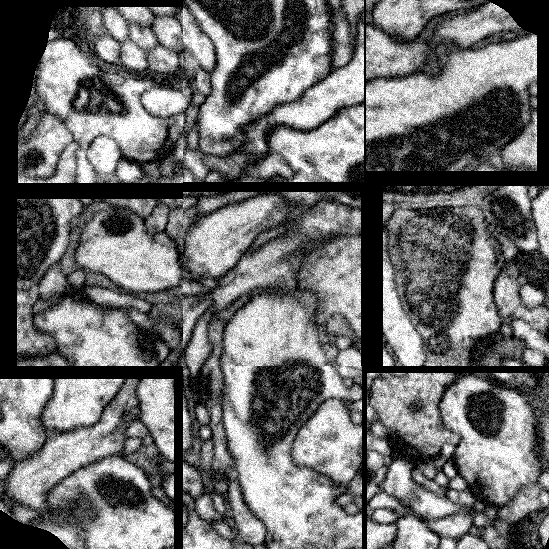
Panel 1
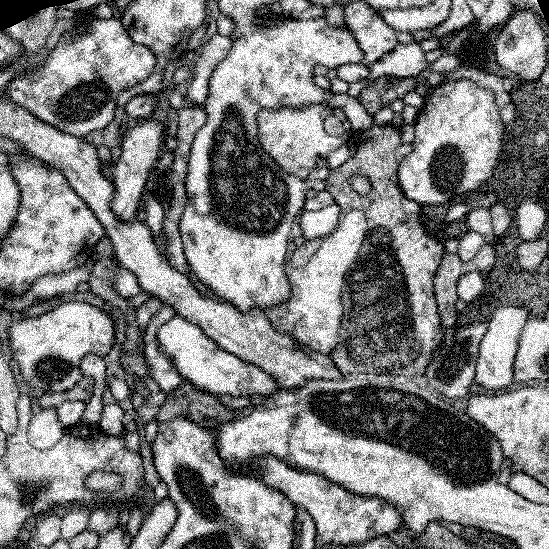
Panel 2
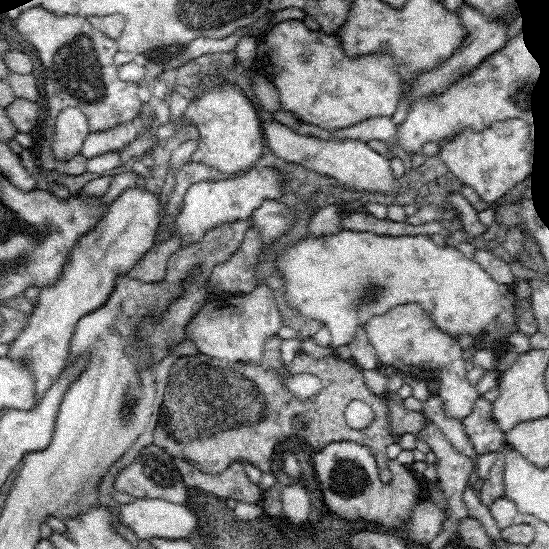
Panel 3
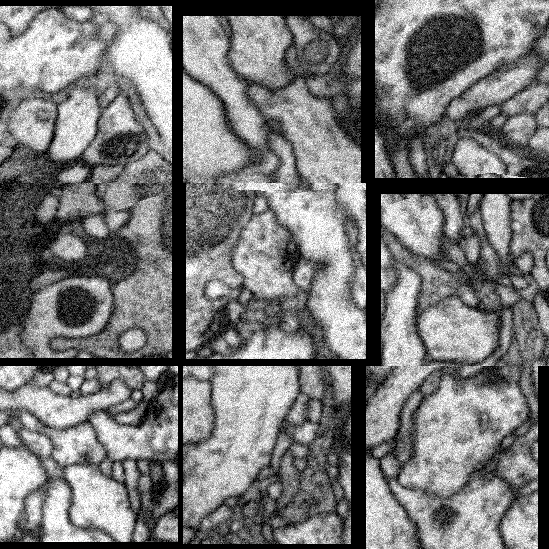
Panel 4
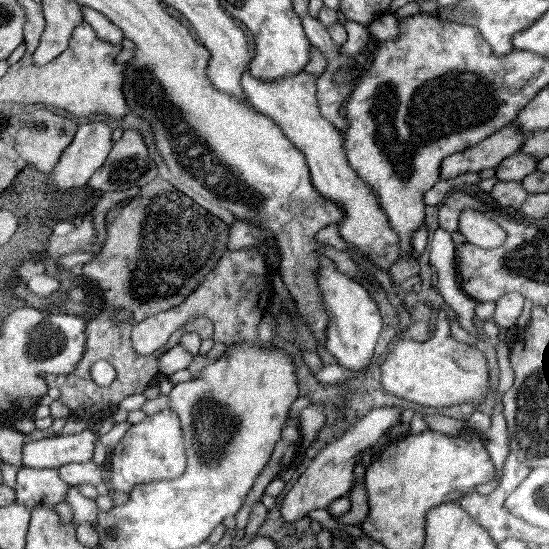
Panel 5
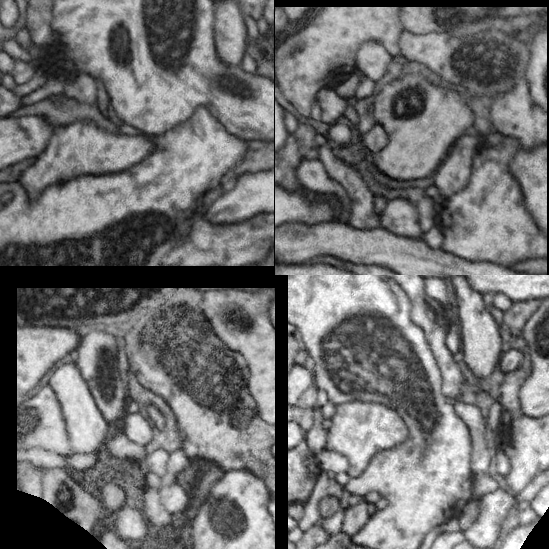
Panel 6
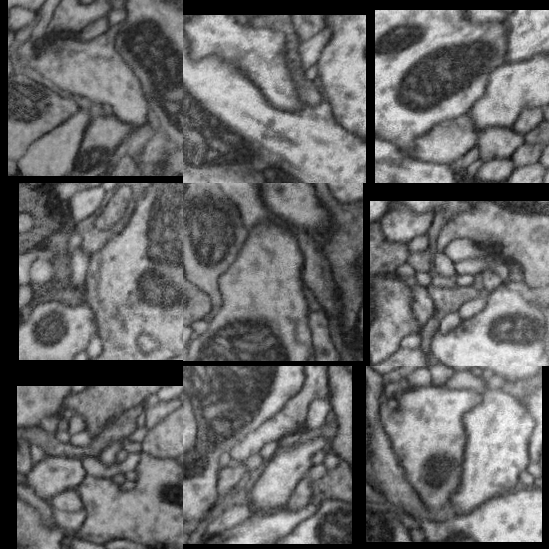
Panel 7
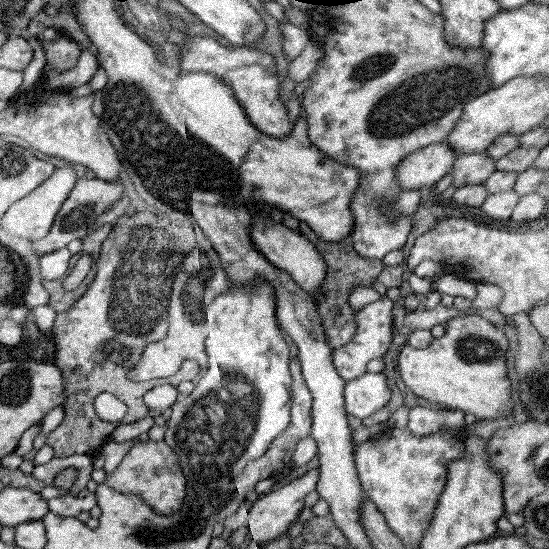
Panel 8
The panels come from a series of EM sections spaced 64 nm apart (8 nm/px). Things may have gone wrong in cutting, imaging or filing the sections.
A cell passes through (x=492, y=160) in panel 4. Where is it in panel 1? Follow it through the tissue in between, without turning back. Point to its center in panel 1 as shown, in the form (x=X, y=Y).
(x=165, y=102)

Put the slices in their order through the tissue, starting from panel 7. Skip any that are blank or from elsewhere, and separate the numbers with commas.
7, 8, 6, 2, 1, 5, 3, 4

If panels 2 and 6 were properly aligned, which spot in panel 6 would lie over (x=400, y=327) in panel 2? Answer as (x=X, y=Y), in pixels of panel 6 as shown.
(x=170, y=357)

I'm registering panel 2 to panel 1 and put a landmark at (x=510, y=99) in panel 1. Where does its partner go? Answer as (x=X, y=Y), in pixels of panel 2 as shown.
(x=478, y=468)

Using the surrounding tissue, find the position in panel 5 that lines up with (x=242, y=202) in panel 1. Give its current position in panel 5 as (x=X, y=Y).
(x=346, y=271)

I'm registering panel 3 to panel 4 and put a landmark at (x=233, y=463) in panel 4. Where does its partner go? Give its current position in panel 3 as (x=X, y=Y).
(x=434, y=269)

